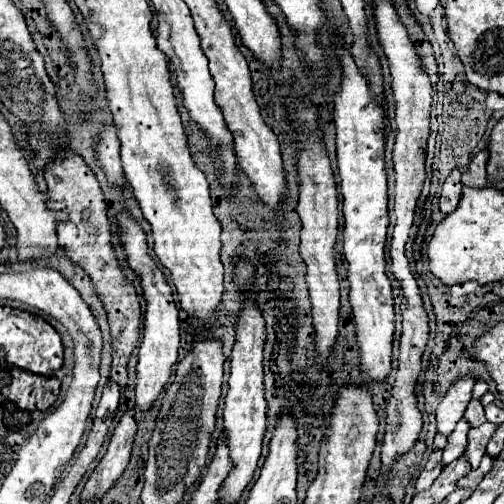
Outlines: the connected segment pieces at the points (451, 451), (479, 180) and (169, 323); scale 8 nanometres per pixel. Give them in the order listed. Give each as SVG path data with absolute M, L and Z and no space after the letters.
M462 418L462 420L456 424L454 432L448 436L448 444L446 444L444 454L442 454L442 464L444 464L444 466L464 454L466 444L468 444L468 440L466 440L466 438L468 438L468 430L470 430L470 422L468 422L466 418Z
M480 150L472 162L468 172L462 174L462 184L464 186L486 186L486 162L488 162L488 150Z
M120 214L118 224L122 230L120 242L126 250L128 264L134 268L134 272L142 278L144 298L146 298L146 316L144 316L144 334L142 344L138 350L138 382L136 382L136 408L140 412L148 412L156 398L162 394L166 382L172 376L172 366L178 362L178 346L180 346L180 328L178 328L178 308L172 300L172 290L166 284L162 272L156 268L154 260L148 256L146 236L142 228L132 220L130 214Z

